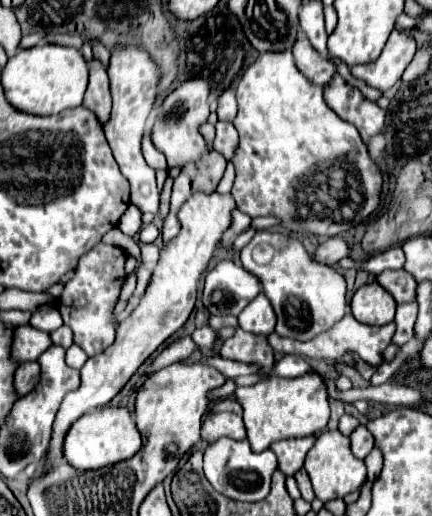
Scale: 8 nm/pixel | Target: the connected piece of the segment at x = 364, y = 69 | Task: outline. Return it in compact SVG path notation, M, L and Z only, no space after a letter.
M394 28L378 60L368 62L368 64L350 66L350 72L354 78L366 82L368 86L380 92L386 92L400 80L402 72L414 58L414 52L416 52L414 38Z

